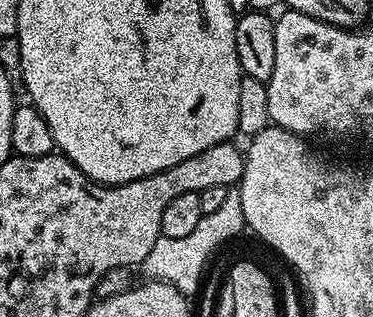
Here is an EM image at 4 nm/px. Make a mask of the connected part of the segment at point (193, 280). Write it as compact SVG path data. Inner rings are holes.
M237 191L227 192L223 205L217 211L203 213L200 223L196 223L196 228L189 235L184 235L181 239L158 237L156 243L152 243L152 251L148 251L141 263L141 272L146 272L147 278L164 281L176 287L176 291L183 293L187 299L193 298L193 293L197 294L203 284L202 272L206 269L206 260L209 259L210 253L216 252L225 241L232 240L241 229L246 228L240 195Z

